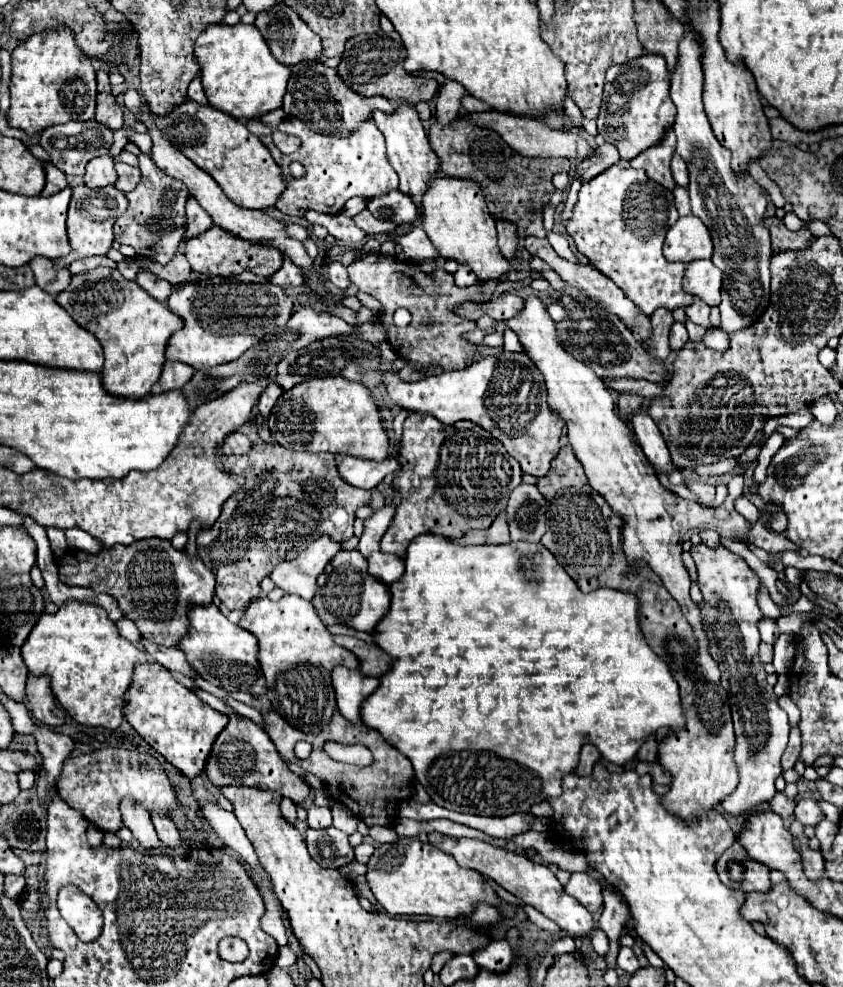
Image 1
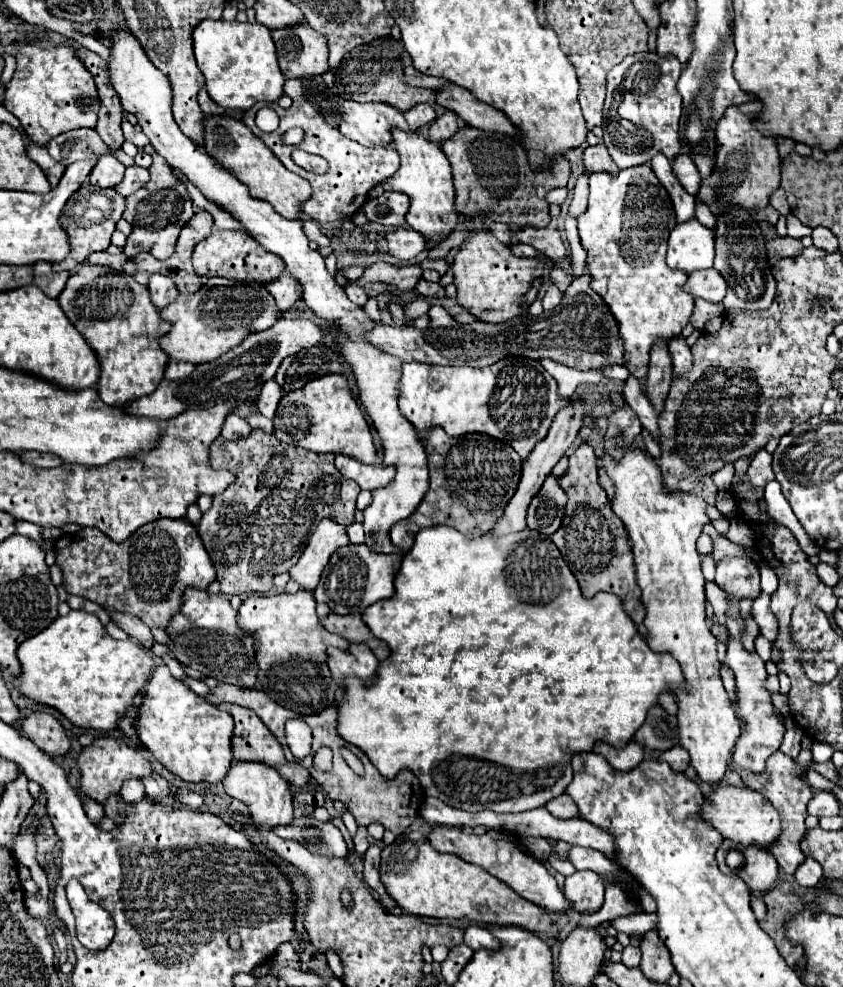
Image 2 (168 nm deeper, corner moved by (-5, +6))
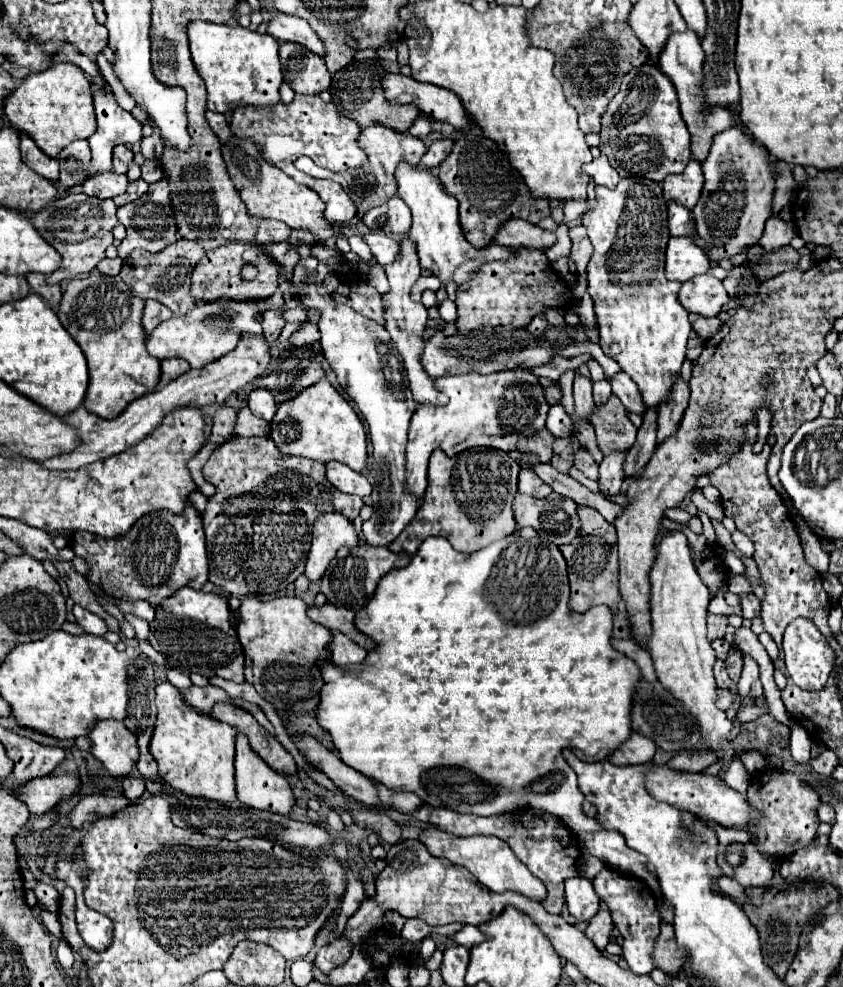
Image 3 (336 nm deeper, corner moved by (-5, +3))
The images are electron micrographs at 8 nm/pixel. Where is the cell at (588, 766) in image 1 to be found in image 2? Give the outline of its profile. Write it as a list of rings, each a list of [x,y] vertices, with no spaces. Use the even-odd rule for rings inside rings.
[[[598,741],[598,743],[594,745],[594,753],[604,755],[604,757],[610,761],[610,765],[612,765],[614,769],[620,769],[620,771],[630,771],[630,769],[636,767],[636,765],[642,761],[642,757],[644,757],[644,749],[642,749],[642,745],[638,745],[636,741],[628,743],[628,745],[622,747],[622,749],[614,749],[614,747],[610,747],[610,745]]]

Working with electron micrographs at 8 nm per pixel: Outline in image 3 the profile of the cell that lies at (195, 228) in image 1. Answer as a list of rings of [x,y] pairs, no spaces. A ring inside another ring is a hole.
[[[182,238],[158,254],[134,250],[124,260],[124,266],[120,270],[120,278],[124,284],[130,286],[130,290],[138,298],[158,300],[158,302],[166,304],[174,314],[182,316],[196,306],[196,300],[190,296],[190,276],[192,276],[194,266],[202,260],[204,254],[206,254],[204,248],[196,240],[182,240]],[[176,260],[182,260],[182,262],[176,262]]]

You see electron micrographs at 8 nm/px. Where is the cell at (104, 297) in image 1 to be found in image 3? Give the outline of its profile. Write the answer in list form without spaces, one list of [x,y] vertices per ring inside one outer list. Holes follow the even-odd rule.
[[[96,270],[82,278],[70,280],[66,286],[66,292],[62,296],[62,302],[58,306],[60,322],[70,332],[70,336],[80,344],[80,348],[88,360],[90,384],[88,384],[88,394],[84,400],[84,406],[102,418],[118,416],[120,412],[124,412],[124,408],[132,400],[152,392],[160,380],[160,362],[146,352],[146,332],[142,326],[142,312],[144,312],[142,298],[134,296],[130,292],[130,288],[124,286],[118,278],[102,276]]]

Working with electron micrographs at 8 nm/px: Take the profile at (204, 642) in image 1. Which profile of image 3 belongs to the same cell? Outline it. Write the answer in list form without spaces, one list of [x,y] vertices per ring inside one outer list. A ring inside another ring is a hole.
[[[182,588],[156,608],[156,618],[150,624],[152,646],[166,656],[168,666],[184,674],[200,674],[204,678],[220,676],[224,680],[244,682],[244,650],[236,636],[238,618],[230,610],[228,600],[210,592]]]

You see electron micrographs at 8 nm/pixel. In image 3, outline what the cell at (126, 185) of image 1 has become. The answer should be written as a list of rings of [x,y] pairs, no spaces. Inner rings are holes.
[[[138,178],[138,180],[130,182],[130,184],[128,184],[128,190],[126,190],[124,194],[116,196],[114,202],[116,202],[116,206],[122,206],[122,204],[128,204],[128,202],[134,202],[134,200],[140,198],[146,190],[148,190],[148,182],[142,180],[142,178]]]

